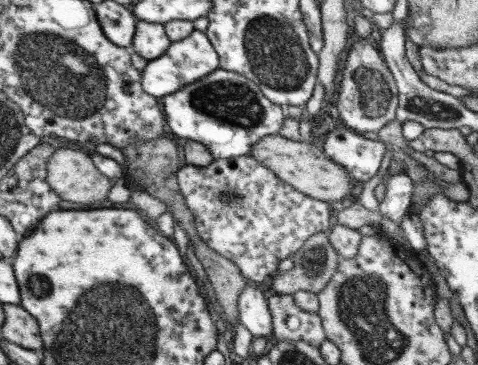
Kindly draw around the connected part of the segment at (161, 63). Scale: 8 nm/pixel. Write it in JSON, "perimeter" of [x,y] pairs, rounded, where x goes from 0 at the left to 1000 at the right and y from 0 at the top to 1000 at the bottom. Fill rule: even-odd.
{"perimeter":[[[404,88],[383,110],[351,126],[349,140],[322,164],[312,164],[303,184],[291,195],[293,236],[305,258],[333,268],[339,260],[364,252],[372,238],[431,208],[456,181],[456,162],[427,88]]]}

